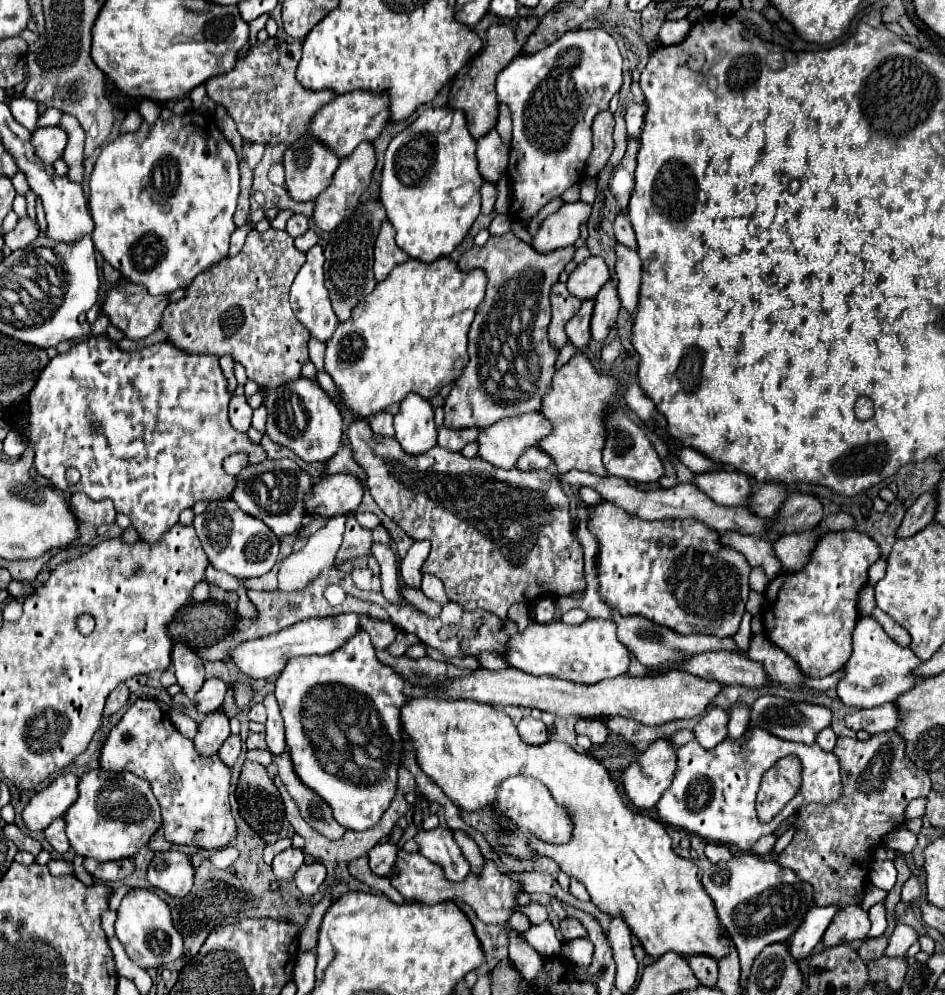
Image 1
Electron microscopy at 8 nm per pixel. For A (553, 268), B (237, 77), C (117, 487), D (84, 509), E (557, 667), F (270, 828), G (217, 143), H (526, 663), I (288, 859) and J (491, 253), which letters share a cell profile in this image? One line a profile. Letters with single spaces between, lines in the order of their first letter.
A J
B
C
D
E H
F
G
I

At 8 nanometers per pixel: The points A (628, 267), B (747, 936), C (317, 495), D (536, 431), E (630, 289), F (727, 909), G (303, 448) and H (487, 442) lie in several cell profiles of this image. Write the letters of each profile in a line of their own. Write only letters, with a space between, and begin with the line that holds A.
A E
B F
C
D H
G

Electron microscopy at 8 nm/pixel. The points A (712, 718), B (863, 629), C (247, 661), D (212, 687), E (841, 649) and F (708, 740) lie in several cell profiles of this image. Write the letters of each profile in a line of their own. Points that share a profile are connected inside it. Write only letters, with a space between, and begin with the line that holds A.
A F
B
C
D
E

